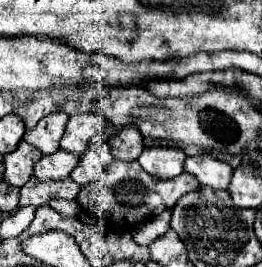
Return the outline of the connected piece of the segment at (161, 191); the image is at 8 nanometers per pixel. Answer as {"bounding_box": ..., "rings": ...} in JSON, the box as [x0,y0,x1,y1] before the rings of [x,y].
{"bounding_box":[77,160,199,228],"rings":[[[115,160],[105,172],[101,172],[95,178],[95,182],[81,188],[77,202],[83,212],[91,216],[99,216],[99,218],[109,218],[119,228],[129,228],[147,218],[161,214],[163,210],[173,208],[181,196],[195,192],[195,190],[199,190],[199,182],[189,172],[183,172],[171,180],[161,180],[161,178],[153,178],[151,174],[147,174],[139,166],[139,162],[117,162]]]}

